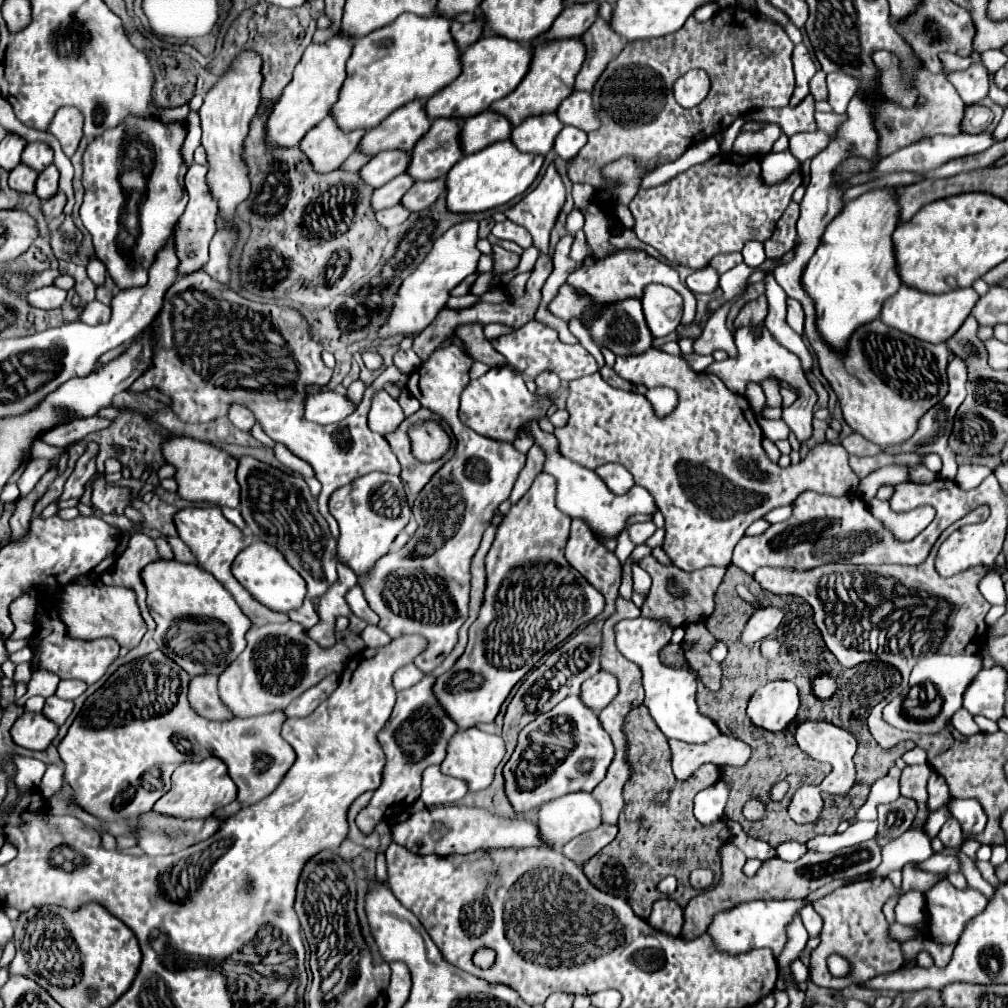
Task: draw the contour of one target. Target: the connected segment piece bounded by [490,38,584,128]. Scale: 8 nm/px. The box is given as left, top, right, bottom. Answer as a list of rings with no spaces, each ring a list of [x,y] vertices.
[[[580,38],[538,44],[534,48],[530,70],[528,70],[526,78],[518,84],[518,90],[514,90],[514,94],[508,94],[506,98],[494,102],[494,106],[490,106],[490,110],[506,116],[510,120],[512,128],[522,124],[530,116],[542,116],[542,114],[554,112],[558,108],[558,104],[574,90],[574,76],[578,74],[582,62],[584,62],[584,46],[582,46]]]

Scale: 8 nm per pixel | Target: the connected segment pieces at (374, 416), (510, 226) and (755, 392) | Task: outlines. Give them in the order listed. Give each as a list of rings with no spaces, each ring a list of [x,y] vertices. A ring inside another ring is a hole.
[[[380,390],[374,400],[372,400],[372,410],[368,414],[368,426],[372,432],[388,436],[392,434],[404,420],[404,412],[400,408],[400,404],[390,398],[384,390]]]
[[[504,220],[504,222],[498,222],[494,228],[492,228],[492,234],[498,236],[498,238],[504,238],[504,240],[512,240],[516,242],[518,246],[522,248],[528,248],[532,244],[532,238],[530,238],[530,232],[524,230],[522,226],[510,222],[510,220]]]
[[[748,382],[748,386],[746,386],[746,398],[750,400],[756,418],[762,420],[762,410],[764,410],[764,406],[766,406],[766,398],[764,398],[762,386],[760,386],[760,384],[752,384],[752,382]]]

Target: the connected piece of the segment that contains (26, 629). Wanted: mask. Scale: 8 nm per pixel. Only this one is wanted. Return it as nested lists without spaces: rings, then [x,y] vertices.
[[[26,594],[10,604],[10,616],[12,616],[12,622],[16,626],[10,640],[24,640],[26,636],[30,636],[34,632],[30,622],[34,618],[36,604],[38,604],[38,600],[32,596],[26,596]]]

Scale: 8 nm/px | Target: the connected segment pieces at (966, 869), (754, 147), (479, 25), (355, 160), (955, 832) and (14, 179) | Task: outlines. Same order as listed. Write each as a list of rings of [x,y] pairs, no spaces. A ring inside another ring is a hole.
[[[959,851],[957,855],[961,864],[961,872],[965,876],[968,885],[982,892],[987,900],[990,900],[994,893],[993,887],[982,877],[975,863],[969,857],[962,851]]]
[[[769,123],[761,130],[740,130],[734,140],[736,154],[768,154],[772,144],[781,136],[778,124]]]
[[[476,18],[476,22],[470,22],[470,24],[460,24],[460,22],[452,22],[452,38],[458,46],[458,50],[464,50],[468,48],[474,40],[480,38],[482,34],[482,28],[484,28],[484,20],[482,18]]]
[[[354,152],[354,154],[350,154],[350,158],[340,166],[342,170],[352,170],[352,172],[356,172],[356,170],[360,170],[360,166],[364,166],[368,162],[368,158],[364,158],[362,154],[358,154],[358,152]]]
[[[950,818],[942,830],[938,832],[938,838],[942,840],[944,846],[958,846],[960,844],[960,838],[962,838],[962,830],[960,830],[960,824],[956,818]]]
[[[18,164],[8,178],[8,186],[16,192],[24,192],[24,194],[32,194],[34,192],[34,182],[36,182],[38,174],[32,168],[26,168],[24,164]]]

